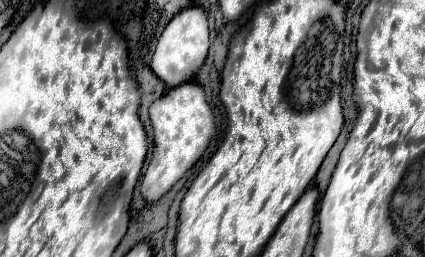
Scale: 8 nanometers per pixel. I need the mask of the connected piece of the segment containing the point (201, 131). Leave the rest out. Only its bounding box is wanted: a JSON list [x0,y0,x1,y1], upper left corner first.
[140,82,214,202]

